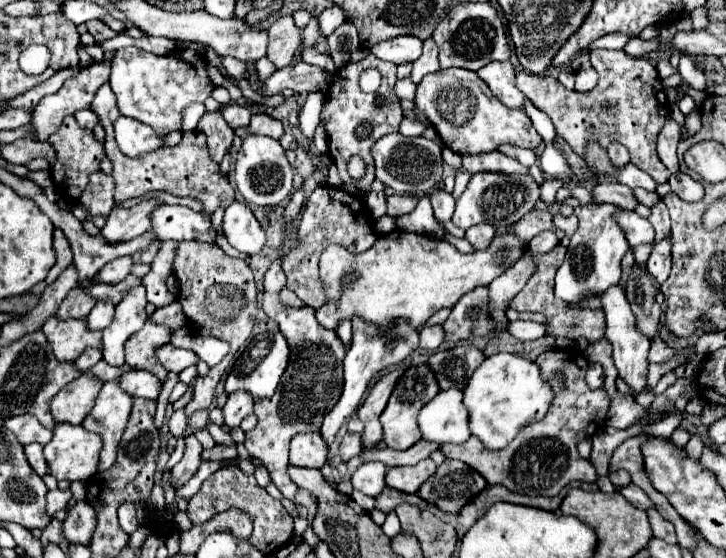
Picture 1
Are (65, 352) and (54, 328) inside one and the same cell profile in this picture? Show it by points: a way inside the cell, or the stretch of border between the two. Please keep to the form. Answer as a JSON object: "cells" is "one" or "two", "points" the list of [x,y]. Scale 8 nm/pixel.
{"cells":"one","points":[[61,340]]}

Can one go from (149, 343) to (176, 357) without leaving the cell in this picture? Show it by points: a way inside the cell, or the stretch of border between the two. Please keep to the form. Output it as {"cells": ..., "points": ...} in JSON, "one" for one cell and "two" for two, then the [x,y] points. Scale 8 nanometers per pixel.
{"cells":"two","points":[[169,371],[166,370],[166,368],[164,368],[164,366],[162,366],[162,363],[158,360],[157,351],[162,346],[170,345],[171,343]]}

